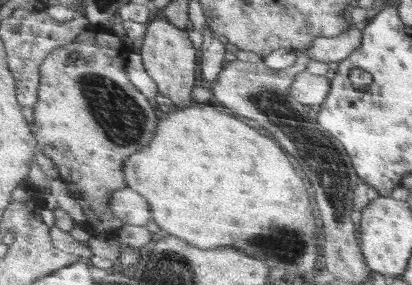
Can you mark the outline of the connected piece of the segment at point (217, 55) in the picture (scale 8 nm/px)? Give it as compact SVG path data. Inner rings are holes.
M208 26L205 27L201 48L201 79L211 87L216 82L224 65L225 40L218 37Z

